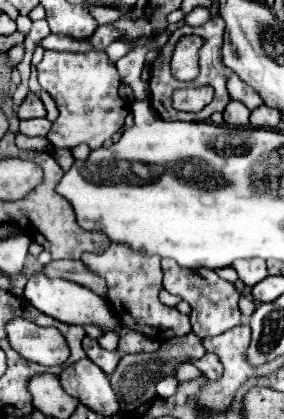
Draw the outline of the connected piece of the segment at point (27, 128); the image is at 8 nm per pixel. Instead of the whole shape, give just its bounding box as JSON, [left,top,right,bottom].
[20,118,50,136]

